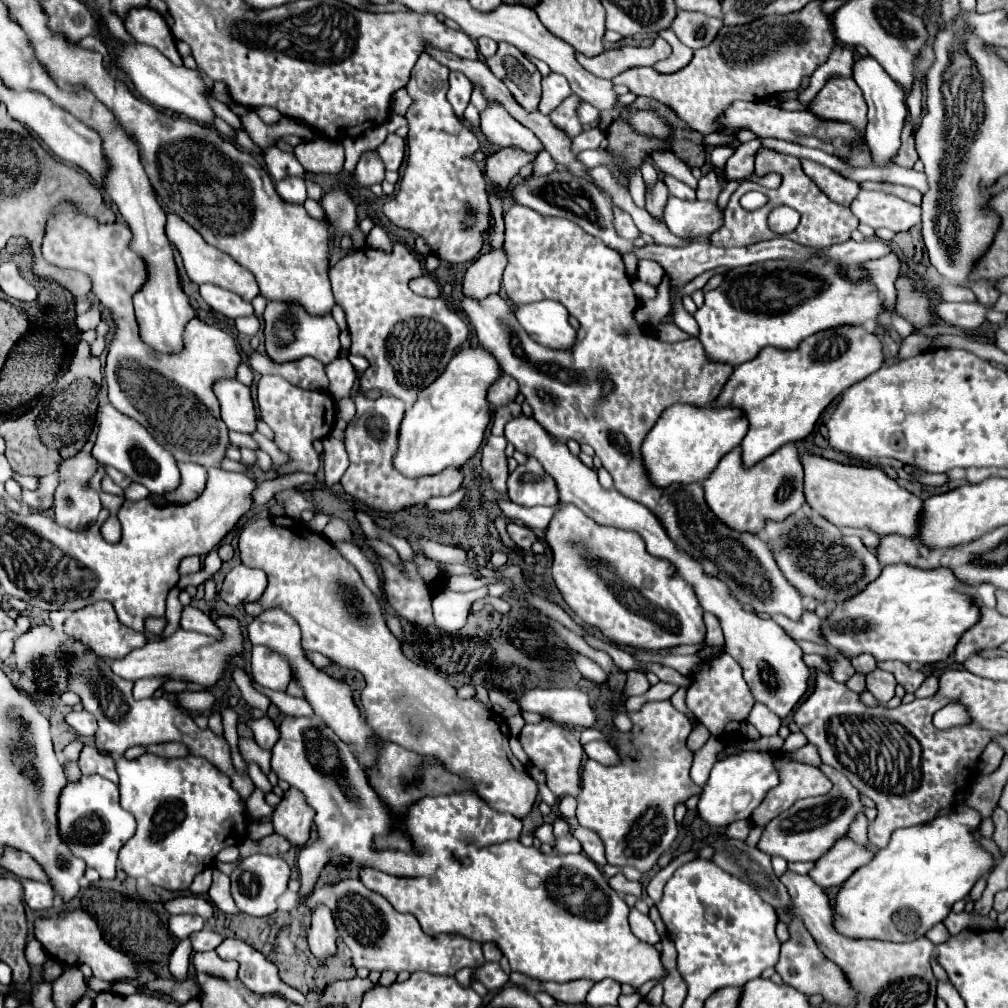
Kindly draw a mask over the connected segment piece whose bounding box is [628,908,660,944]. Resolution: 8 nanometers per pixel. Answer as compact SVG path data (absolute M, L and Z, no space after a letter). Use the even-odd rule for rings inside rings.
M632 908L630 916L628 916L628 922L630 922L630 930L634 932L634 936L640 938L642 942L648 942L648 944L658 944L660 942L660 936L658 936L652 920L646 914L640 914L636 908Z

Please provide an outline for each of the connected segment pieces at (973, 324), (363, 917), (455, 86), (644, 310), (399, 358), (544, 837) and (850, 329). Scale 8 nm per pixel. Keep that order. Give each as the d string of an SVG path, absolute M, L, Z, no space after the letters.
M940 302L936 304L934 314L942 322L964 330L974 330L986 320L986 308L978 302Z
M340 880L332 886L322 886L306 898L308 908L318 908L320 904L328 906L336 918L338 932L342 940L352 950L352 962L356 968L368 970L392 970L392 972L408 971L428 972L440 976L454 976L462 968L478 968L486 960L482 956L482 946L458 934L440 934L428 936L420 928L418 920L412 914L402 914L394 910L394 906L380 894L364 888L360 880Z
M450 72L450 88L448 88L448 102L454 108L454 114L462 120L464 118L464 110L470 102L470 94L472 94L472 84L470 80L460 74L460 72Z
M668 276L662 279L658 287L658 293L655 299L641 304L635 311L635 319L641 326L655 326L664 321L667 316L671 316L669 301L669 283Z
M394 242L394 250L390 254L384 254L374 248L352 250L342 260L338 260L330 270L334 298L346 314L348 330L352 336L350 352L360 354L370 362L370 368L360 378L362 390L380 390L386 396L400 398L408 406L412 406L416 402L416 396L420 390L430 386L444 372L444 368L450 362L450 358L454 356L454 352L468 338L466 322L456 312L450 312L442 298L428 300L428 298L416 296L408 288L410 278L416 278L422 274L424 274L424 270L422 270L418 258L406 248L406 244L400 244L400 242Z
M542 824L532 832L540 842L548 842L554 844L554 834L552 834L552 824Z
M840 326L818 332L796 350L764 348L756 358L734 368L716 404L736 404L748 414L750 430L742 440L742 460L752 466L780 446L804 440L822 410L846 388L876 372L884 364L882 340L860 326Z

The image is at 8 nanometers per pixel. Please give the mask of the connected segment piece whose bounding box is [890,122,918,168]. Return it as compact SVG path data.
M906 122L904 130L902 130L902 146L890 162L904 166L904 168L912 168L916 160L918 160L918 152L916 152L916 146L914 146L914 130L912 130L912 124Z

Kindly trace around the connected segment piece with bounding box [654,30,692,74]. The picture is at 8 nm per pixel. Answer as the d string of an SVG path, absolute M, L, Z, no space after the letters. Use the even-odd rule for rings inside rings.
M662 30L660 36L672 46L672 54L670 54L670 58L666 58L654 66L658 72L672 74L672 72L680 70L684 64L688 64L688 60L692 60L692 50L688 46L684 46L672 30Z

